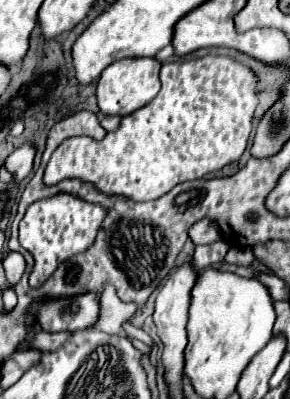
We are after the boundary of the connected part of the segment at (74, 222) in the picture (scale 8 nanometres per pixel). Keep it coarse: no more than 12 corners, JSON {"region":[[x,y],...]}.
{"region":[[72,193],[34,201],[20,245],[30,287],[96,241],[104,207]]}

